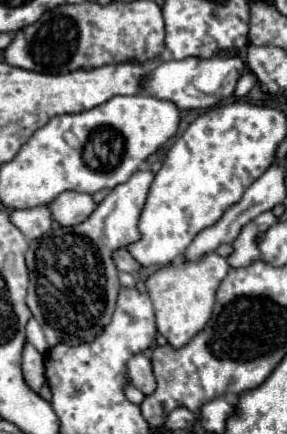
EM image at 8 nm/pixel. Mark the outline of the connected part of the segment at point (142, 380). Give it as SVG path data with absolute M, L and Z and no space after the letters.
M142 353L134 355L128 363L128 373L130 373L130 379L136 389L140 389L144 395L154 393L156 381L154 381L154 373L152 373L152 363L146 355L142 355Z

